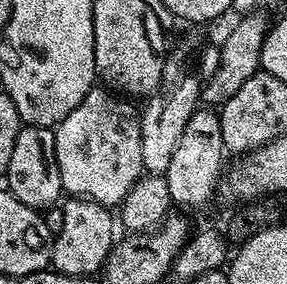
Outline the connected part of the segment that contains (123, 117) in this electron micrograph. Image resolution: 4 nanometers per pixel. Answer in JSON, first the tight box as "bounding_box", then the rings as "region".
{"bounding_box":[56,89,145,208],"region":[[[94,89],[71,111],[61,123],[57,123],[56,156],[58,173],[62,177],[64,191],[78,199],[89,199],[102,207],[119,208],[120,202],[130,193],[141,175],[145,174],[142,165],[142,125],[140,111],[135,102],[121,97],[108,89]]]}

